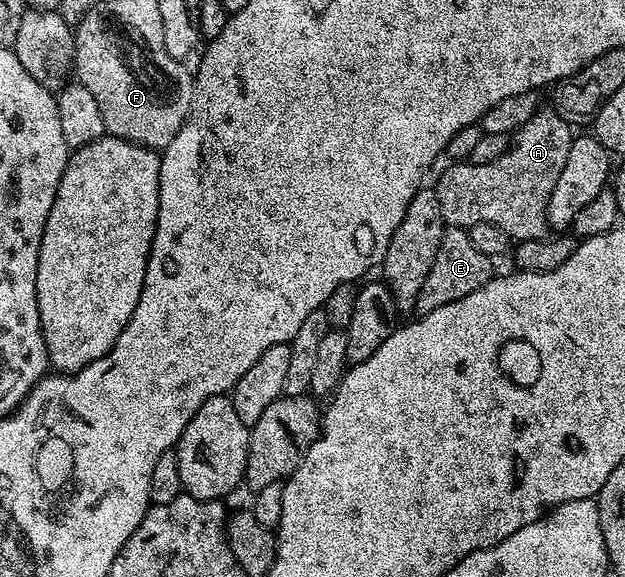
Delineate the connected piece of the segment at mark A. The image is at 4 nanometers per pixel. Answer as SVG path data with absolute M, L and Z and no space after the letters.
M541 108L521 130L515 131L508 151L490 164L457 161L448 164L434 183L438 204L448 226L467 228L474 224L494 224L517 243L544 238L549 233L550 192L566 165L574 137L570 123L551 108Z

